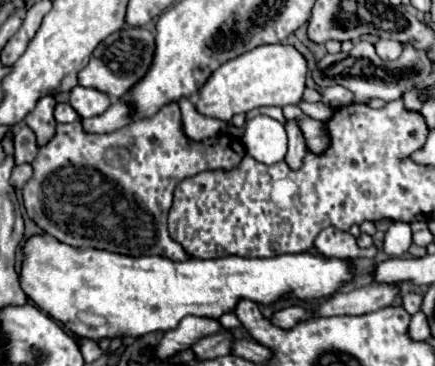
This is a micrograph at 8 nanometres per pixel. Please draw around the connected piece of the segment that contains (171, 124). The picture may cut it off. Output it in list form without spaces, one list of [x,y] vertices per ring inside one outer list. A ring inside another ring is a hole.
[[[175,102],[163,106],[155,116],[149,116],[147,120],[135,118],[129,126],[125,126],[121,130],[115,130],[111,134],[89,134],[89,132],[83,132],[81,120],[75,120],[71,124],[57,124],[55,136],[41,148],[37,160],[31,164],[33,166],[33,176],[27,182],[27,186],[25,186],[27,196],[23,196],[23,202],[25,202],[25,210],[27,210],[29,218],[39,228],[43,228],[43,232],[55,236],[57,240],[61,240],[65,244],[71,244],[71,246],[93,246],[93,248],[101,248],[101,250],[109,250],[109,252],[119,252],[119,254],[127,254],[127,256],[167,256],[169,260],[187,260],[185,248],[179,242],[175,242],[169,236],[169,230],[167,230],[167,214],[169,214],[169,208],[171,208],[171,202],[173,202],[173,192],[175,192],[177,184],[183,182],[187,176],[195,176],[195,172],[205,172],[205,170],[211,170],[211,172],[225,170],[225,172],[229,172],[231,168],[239,166],[239,160],[243,160],[243,156],[245,156],[243,142],[239,138],[231,136],[231,134],[219,134],[215,138],[207,138],[207,140],[201,140],[201,142],[195,142],[195,140],[187,138],[183,134],[183,128],[181,128],[181,112],[179,112],[179,106]]]

